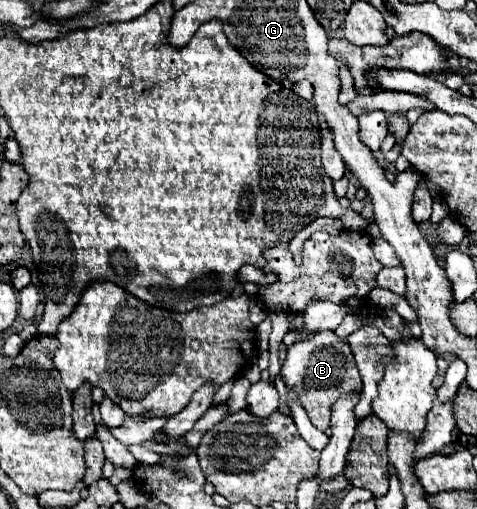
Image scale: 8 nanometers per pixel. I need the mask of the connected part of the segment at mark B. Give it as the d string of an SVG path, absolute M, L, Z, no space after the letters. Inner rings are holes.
M332 330L318 332L310 340L288 346L286 360L280 368L280 378L286 386L294 388L310 422L318 430L330 428L330 410L342 394L358 392L362 388L362 378L358 374L350 346L342 338L338 338ZM318 348L326 348L326 350L318 350Z

